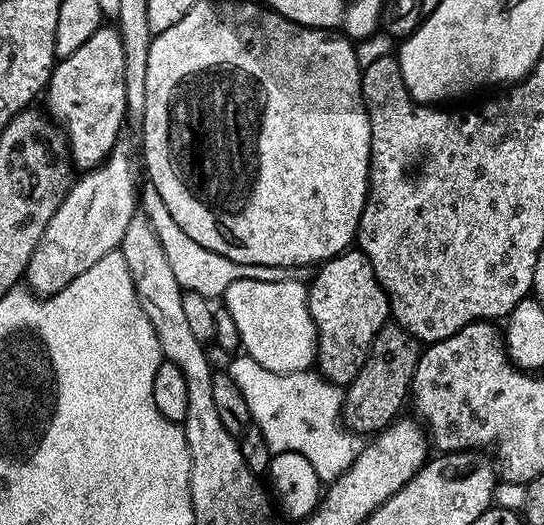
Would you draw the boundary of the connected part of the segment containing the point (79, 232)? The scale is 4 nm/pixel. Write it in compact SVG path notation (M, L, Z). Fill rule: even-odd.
M117 142L101 165L86 170L59 204L28 261L25 281L36 294L60 293L77 275L89 271L97 259L120 248L127 225L137 215L139 186L124 142Z

